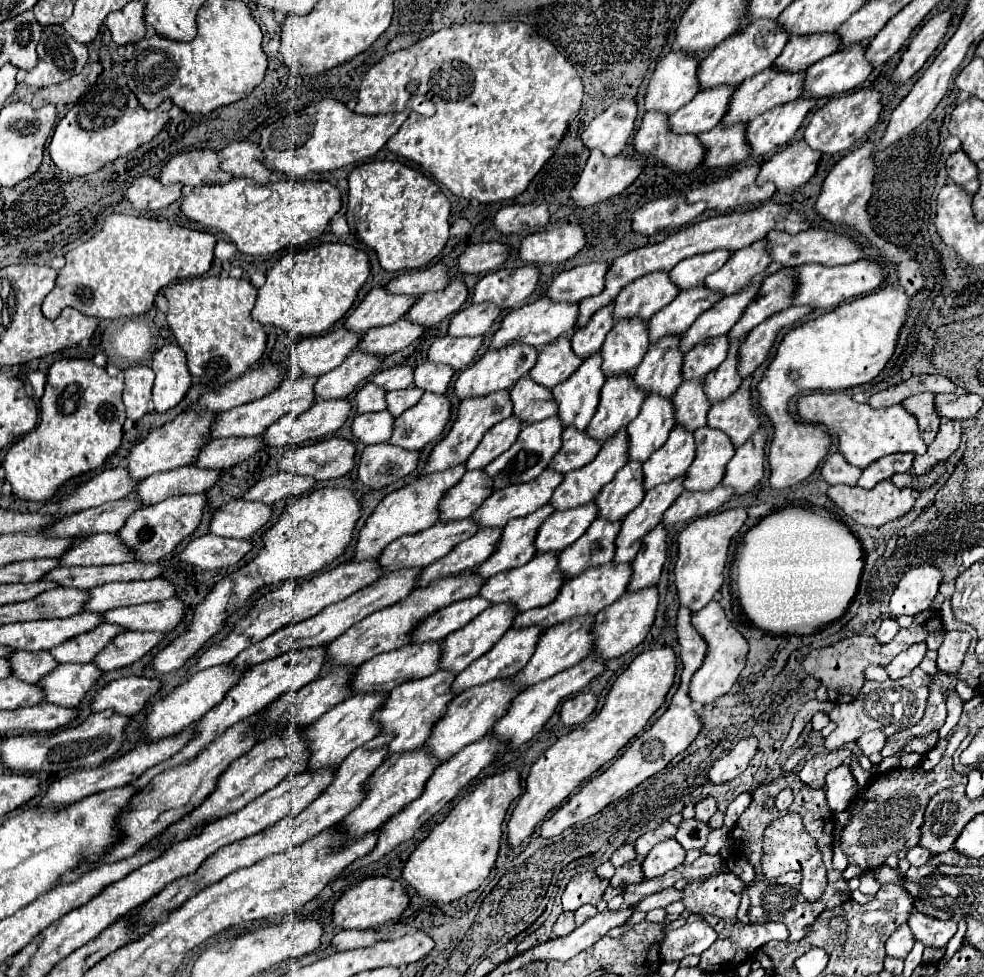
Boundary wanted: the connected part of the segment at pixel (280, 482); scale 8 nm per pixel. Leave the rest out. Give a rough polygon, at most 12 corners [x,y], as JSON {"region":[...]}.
{"region":[[276,473],[244,493],[246,501],[274,505],[288,495],[304,495],[312,477]]}

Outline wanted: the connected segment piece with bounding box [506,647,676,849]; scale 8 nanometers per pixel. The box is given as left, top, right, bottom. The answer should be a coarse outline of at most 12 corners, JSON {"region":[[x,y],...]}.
{"region":[[670,647],[640,653],[600,713],[530,767],[508,821],[516,849],[636,737],[676,673]]}

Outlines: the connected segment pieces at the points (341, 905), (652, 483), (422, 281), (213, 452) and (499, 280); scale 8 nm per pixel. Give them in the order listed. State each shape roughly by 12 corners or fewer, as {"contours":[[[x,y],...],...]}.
{"contours":[[[368,877],[334,905],[338,929],[366,931],[400,917],[400,881]],[[674,427],[642,465],[644,491],[684,477],[694,437]],[[444,265],[404,273],[384,289],[392,295],[442,291],[448,283]],[[258,437],[216,439],[194,467],[224,471],[262,449]],[[498,269],[482,277],[472,303],[518,307],[538,269]]]}

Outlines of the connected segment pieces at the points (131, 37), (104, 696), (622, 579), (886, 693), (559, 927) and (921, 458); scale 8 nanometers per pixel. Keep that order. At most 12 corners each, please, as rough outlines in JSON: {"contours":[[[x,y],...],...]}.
{"contours":[[[144,1],[106,17],[118,45],[146,35]],[[116,679],[96,691],[90,709],[136,715],[158,679]],[[606,563],[566,581],[558,597],[516,615],[542,631],[596,615],[624,595],[630,565]],[[930,677],[864,681],[834,705],[826,749],[880,729],[890,737],[924,715]],[[562,913],[554,923],[554,935],[568,935],[574,925],[574,913]],[[942,421],[912,473],[924,475],[960,445],[960,421]]]}

